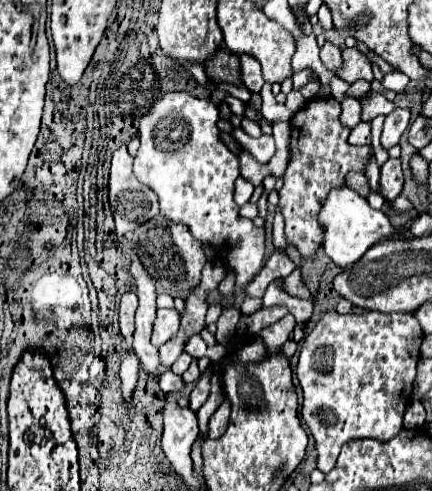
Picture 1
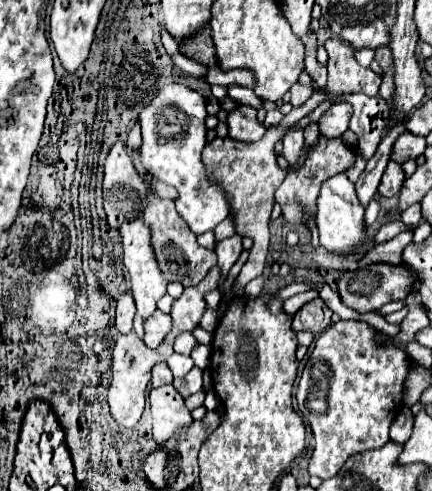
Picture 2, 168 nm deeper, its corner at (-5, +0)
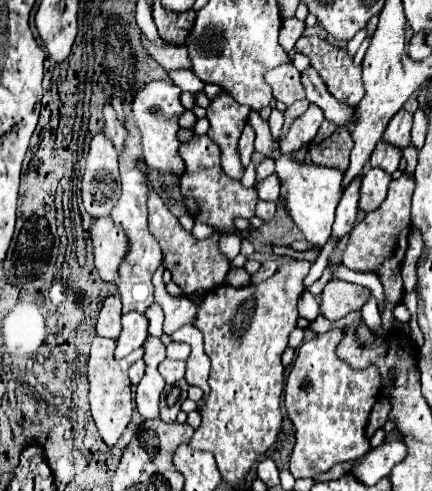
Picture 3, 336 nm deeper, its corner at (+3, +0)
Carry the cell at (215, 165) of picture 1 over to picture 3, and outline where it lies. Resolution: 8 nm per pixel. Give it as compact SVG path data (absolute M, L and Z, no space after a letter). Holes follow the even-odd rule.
M150 81L144 89L140 89L132 103L134 121L142 133L142 149L144 149L144 161L148 167L156 169L160 175L174 175L176 179L184 173L184 161L178 155L180 141L176 139L176 133L180 129L178 117L186 111L180 105L180 89L172 85L170 81ZM170 137L170 141L168 141Z

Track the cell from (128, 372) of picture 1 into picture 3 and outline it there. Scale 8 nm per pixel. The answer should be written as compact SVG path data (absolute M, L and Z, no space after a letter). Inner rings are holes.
M94 337L92 347L90 347L90 357L88 357L88 401L90 401L90 413L92 419L98 427L98 435L102 437L102 441L108 447L114 447L120 439L120 435L124 433L124 429L130 423L132 417L132 383L128 379L128 367L136 361L142 359L142 349L136 349L134 353L130 353L124 359L114 359L114 347L116 341L114 339L104 339L104 337Z

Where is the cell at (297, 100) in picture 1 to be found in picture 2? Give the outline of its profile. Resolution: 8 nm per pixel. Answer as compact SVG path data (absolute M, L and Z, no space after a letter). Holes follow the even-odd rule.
M296 83L296 85L292 85L292 89L290 89L290 103L292 103L294 107L300 107L310 95L312 95L312 89L310 89L310 87L304 87L304 85Z

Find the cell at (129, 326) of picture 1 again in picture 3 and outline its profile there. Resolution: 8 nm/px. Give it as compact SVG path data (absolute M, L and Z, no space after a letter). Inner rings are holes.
M108 297L104 301L96 321L96 333L100 337L116 339L120 335L120 309L122 309L122 303L118 297Z

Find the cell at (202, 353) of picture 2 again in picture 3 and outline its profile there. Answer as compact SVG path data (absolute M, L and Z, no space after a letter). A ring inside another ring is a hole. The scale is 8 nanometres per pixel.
M168 343L166 345L166 357L168 359L186 361L188 355L190 355L190 345L188 343Z

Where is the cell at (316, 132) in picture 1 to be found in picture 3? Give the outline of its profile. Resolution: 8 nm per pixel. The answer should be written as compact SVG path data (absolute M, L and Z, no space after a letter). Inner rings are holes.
M258 201L256 205L256 217L260 217L262 221L270 221L274 217L274 211L276 211L276 205L268 201Z

